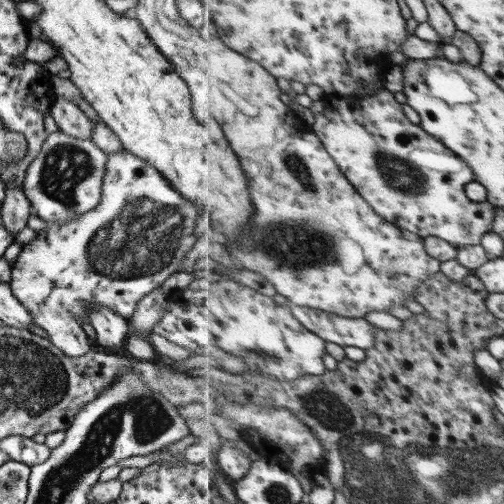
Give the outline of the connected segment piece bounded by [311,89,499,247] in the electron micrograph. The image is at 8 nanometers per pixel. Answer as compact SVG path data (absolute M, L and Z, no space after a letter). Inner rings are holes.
M384 89L375 96L370 95L370 98L360 98L358 94L354 100L350 97L324 96L314 102L311 110L316 119L314 124L316 135L327 146L331 156L340 164L340 168L348 172L352 184L356 184L356 188L364 192L363 197L376 213L386 220L400 228L419 233L421 237L440 237L457 247L482 245L483 238L493 231L499 208L489 200L474 202L466 194L466 186L477 180L475 168L448 148L444 142L428 133L421 124L414 124L406 116L404 106L396 100L394 92Z

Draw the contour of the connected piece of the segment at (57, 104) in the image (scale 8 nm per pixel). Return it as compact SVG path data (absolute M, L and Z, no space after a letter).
M54 98L50 115L56 121L59 131L76 139L89 140L92 137L93 123L73 102Z

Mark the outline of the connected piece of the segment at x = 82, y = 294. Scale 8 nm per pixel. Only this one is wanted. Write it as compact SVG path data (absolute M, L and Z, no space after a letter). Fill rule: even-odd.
M124 148L107 155L100 205L76 219L47 222L47 225L48 231L36 232L36 239L22 245L18 260L12 267L9 287L13 296L29 310L37 326L48 332L49 342L70 358L84 356L90 351L88 336L80 322L89 322L87 312L92 307L108 307L128 320L134 314L138 301L160 286L152 278L140 276L150 276L168 266L182 234L201 234L204 237L198 208L176 192L150 163Z

